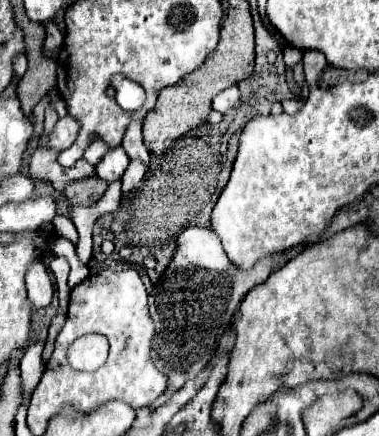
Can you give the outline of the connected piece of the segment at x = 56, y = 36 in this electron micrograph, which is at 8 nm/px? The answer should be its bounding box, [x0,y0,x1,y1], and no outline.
[45,21,64,49]

